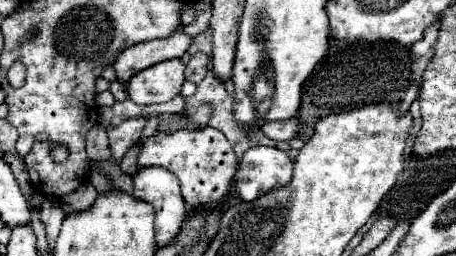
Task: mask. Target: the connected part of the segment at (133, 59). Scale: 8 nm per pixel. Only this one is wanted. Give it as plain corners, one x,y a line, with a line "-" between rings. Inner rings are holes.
178,29
170,37
128,47
120,53
120,57
114,63
116,75
120,81
128,81
132,75
140,73
142,69
146,69
150,65
156,65
166,59
182,57
188,51
188,47
192,45
192,41
194,39
190,35
186,35
184,29

